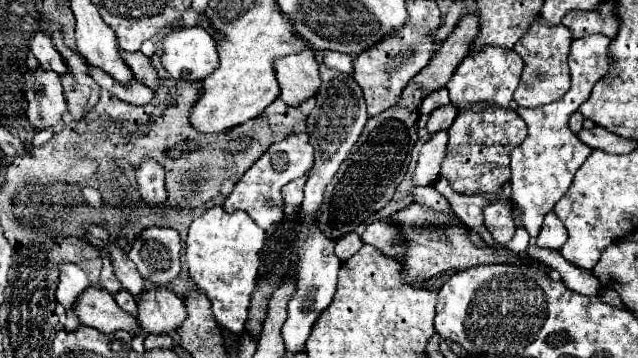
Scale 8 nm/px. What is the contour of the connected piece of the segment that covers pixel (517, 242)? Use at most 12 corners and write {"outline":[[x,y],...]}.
{"outline":[[514,212],[512,216],[516,234],[506,244],[512,252],[526,252],[528,248],[528,232],[518,224],[518,212]]}

